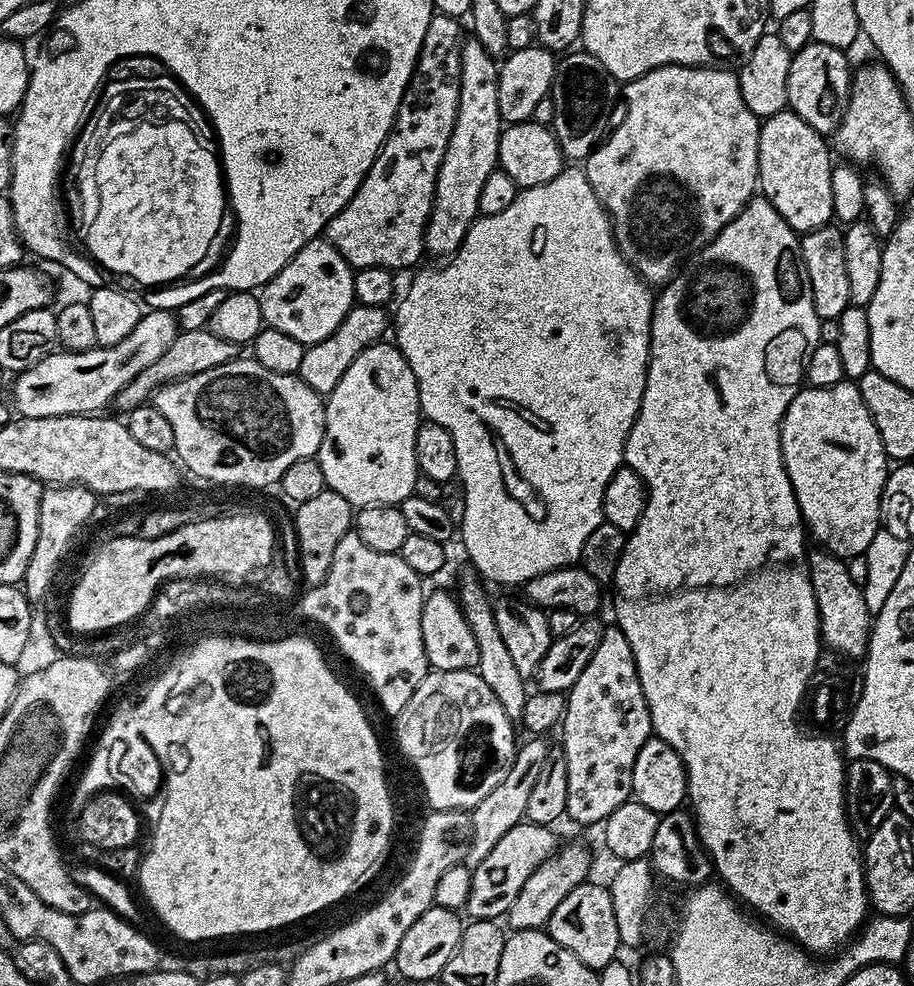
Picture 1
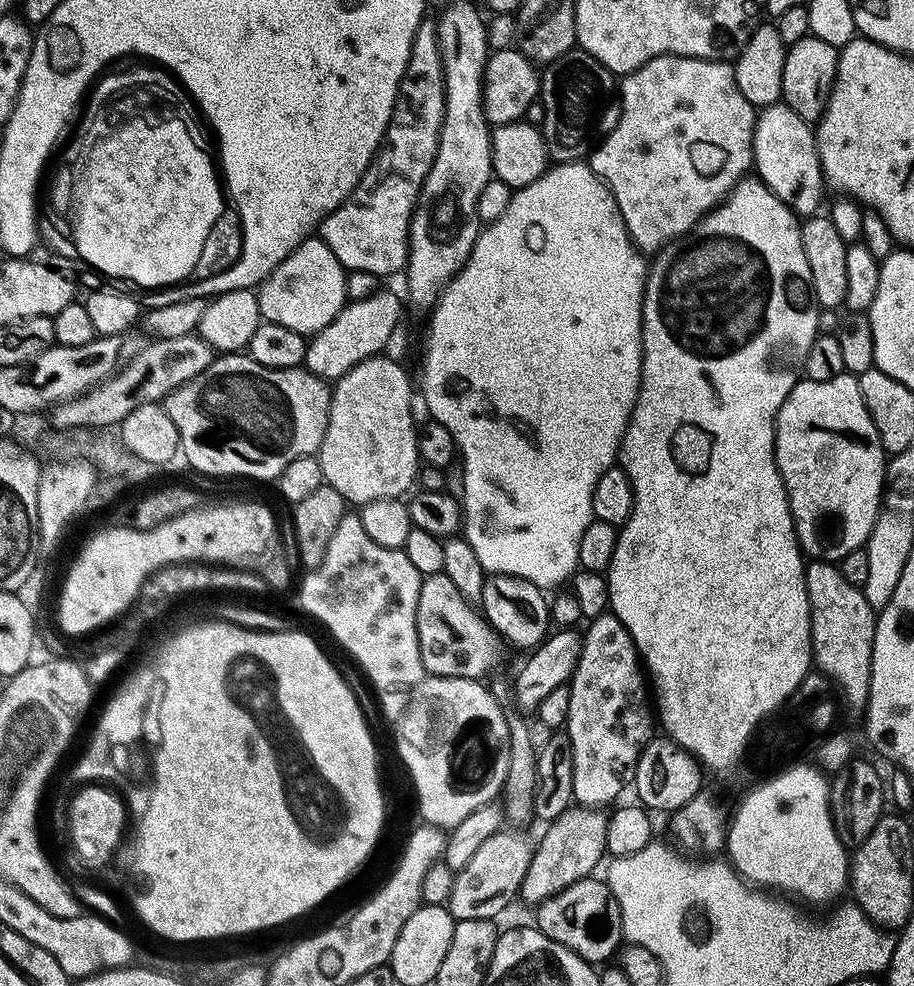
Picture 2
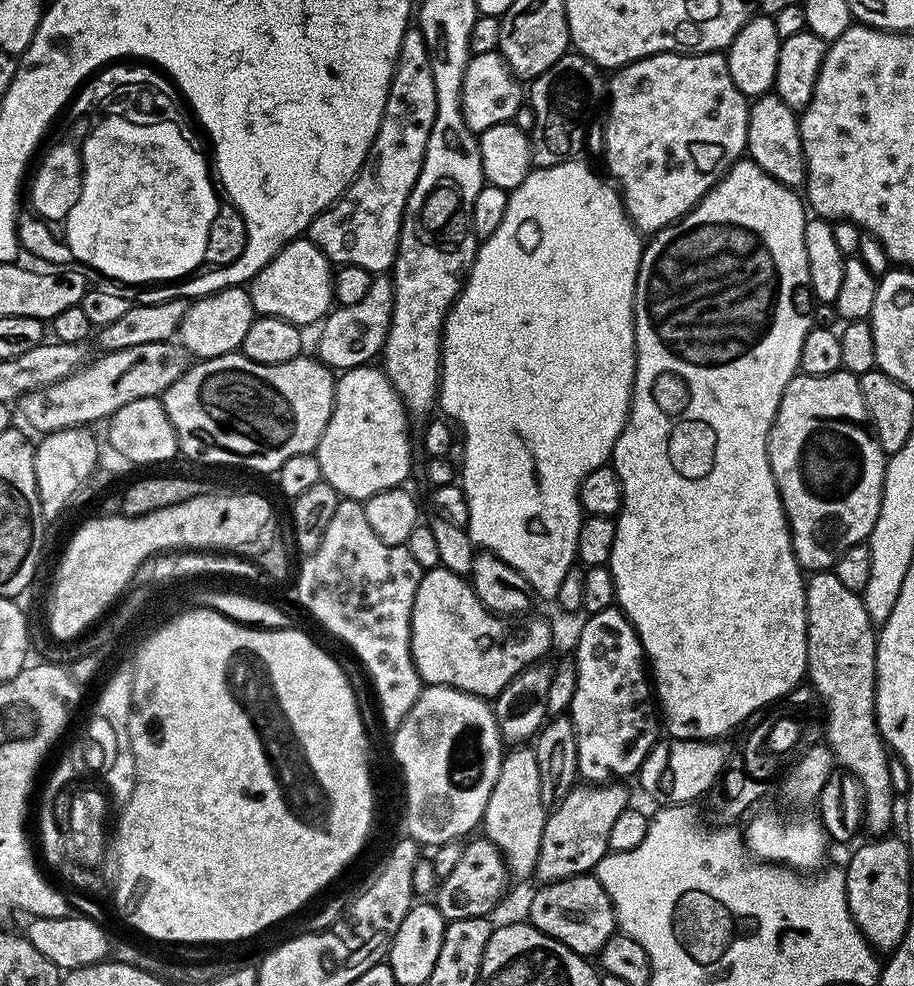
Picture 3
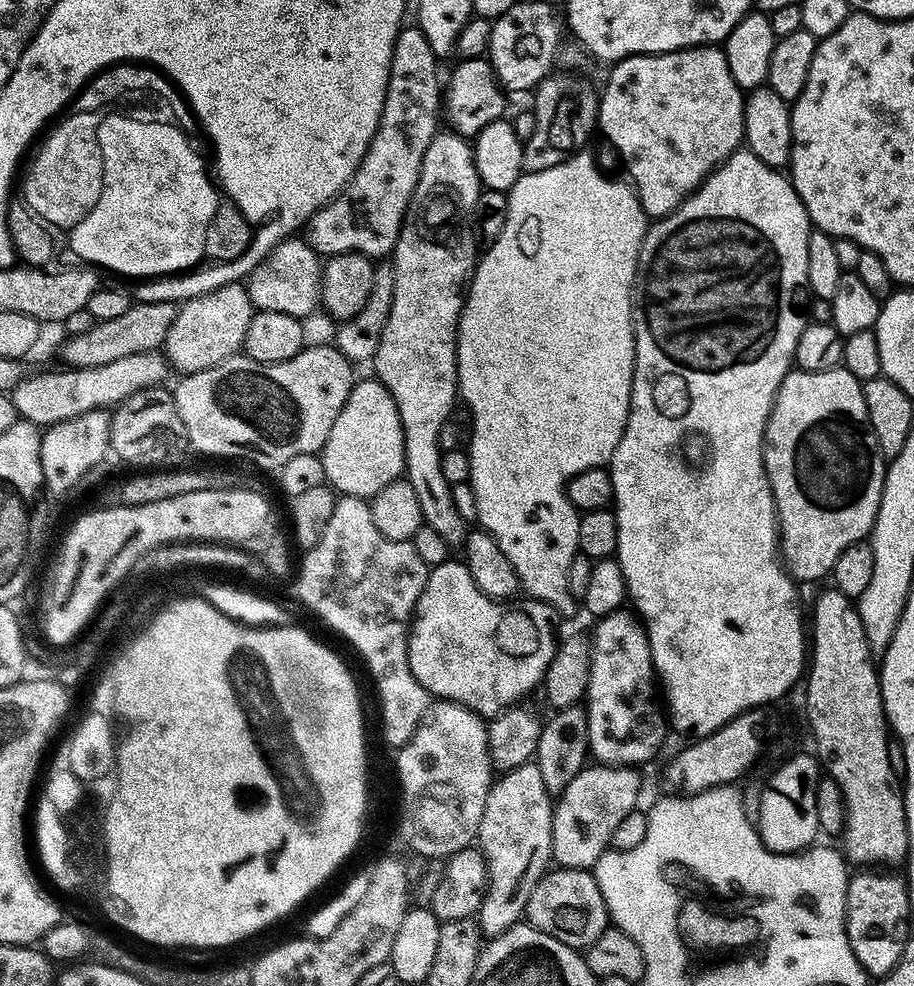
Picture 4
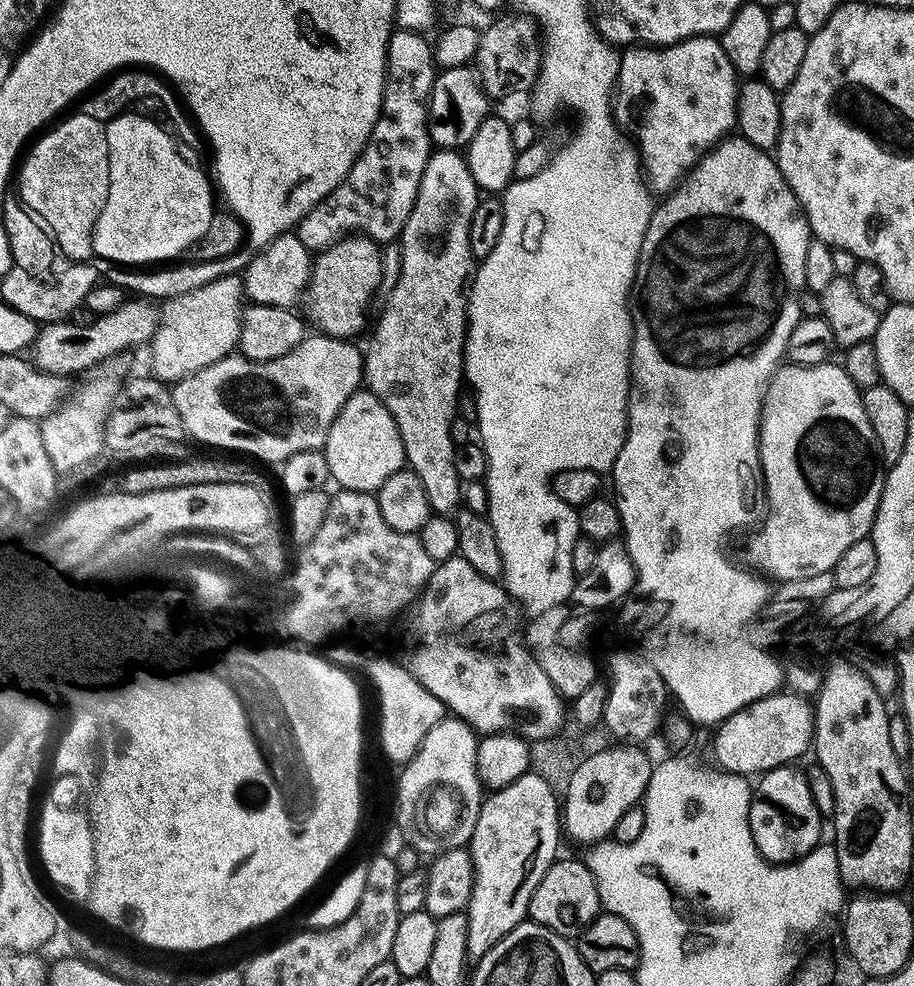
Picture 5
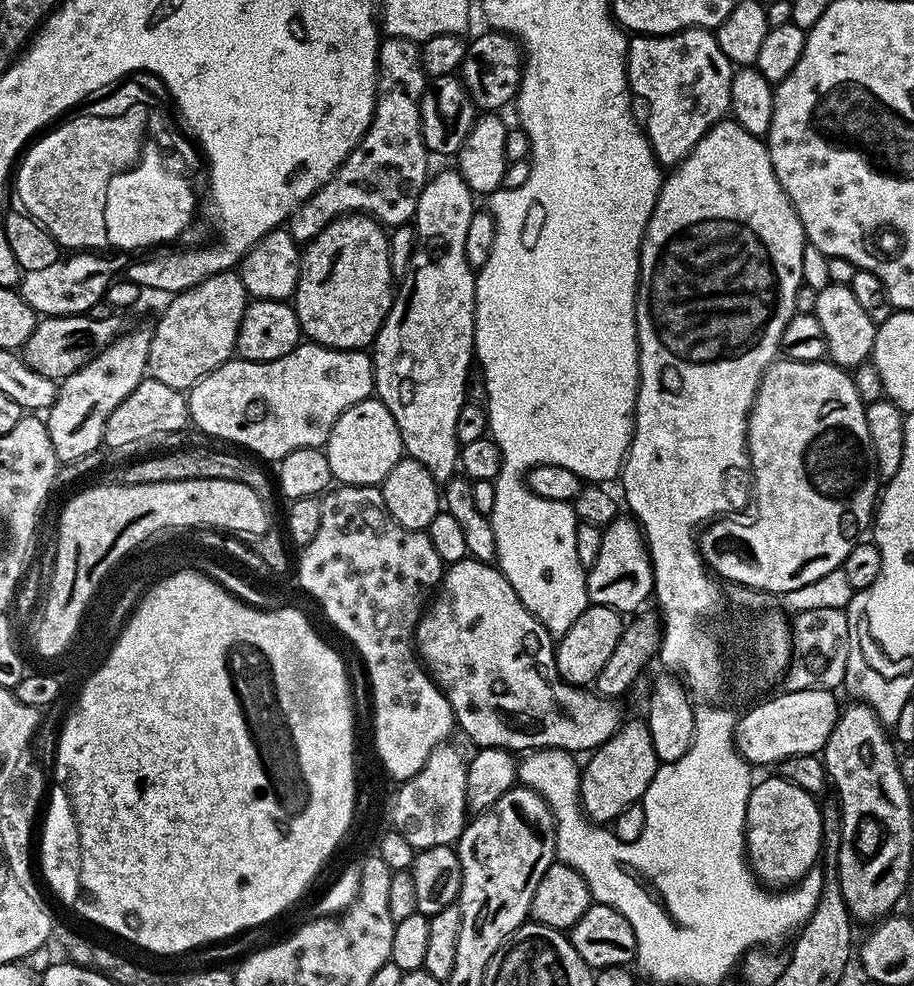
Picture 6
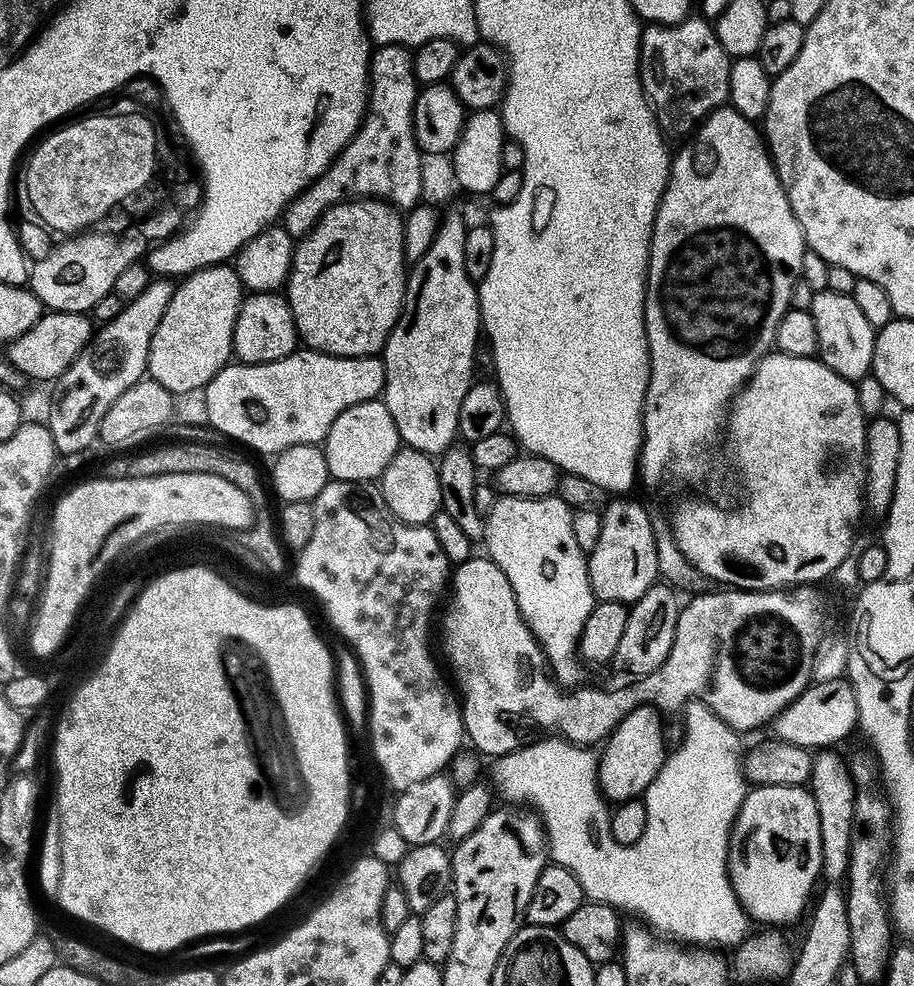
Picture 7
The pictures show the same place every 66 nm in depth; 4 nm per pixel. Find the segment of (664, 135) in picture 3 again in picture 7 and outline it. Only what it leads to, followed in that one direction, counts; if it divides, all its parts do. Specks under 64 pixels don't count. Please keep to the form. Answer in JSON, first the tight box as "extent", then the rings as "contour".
{"extent":[640,14,732,137],"contour":[[[699,14],[678,24],[648,24],[641,31],[640,84],[669,137],[687,137],[715,108],[729,103],[731,69],[732,60],[722,50],[715,27]]]}

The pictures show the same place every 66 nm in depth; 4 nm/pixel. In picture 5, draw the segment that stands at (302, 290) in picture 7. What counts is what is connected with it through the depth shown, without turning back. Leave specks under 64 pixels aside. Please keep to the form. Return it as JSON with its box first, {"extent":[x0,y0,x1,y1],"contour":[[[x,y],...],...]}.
{"extent":[306,236,382,341],"contour":[[[347,236],[315,257],[306,293],[312,299],[312,316],[321,333],[351,341],[368,324],[368,307],[381,291],[382,248],[368,236]]]}

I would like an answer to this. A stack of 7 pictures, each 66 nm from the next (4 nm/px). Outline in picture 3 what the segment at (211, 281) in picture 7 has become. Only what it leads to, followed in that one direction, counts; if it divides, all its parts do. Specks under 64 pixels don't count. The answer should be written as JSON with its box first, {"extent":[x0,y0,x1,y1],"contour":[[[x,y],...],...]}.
{"extent":[178,287,258,358],"contour":[[[247,287],[227,288],[209,296],[191,301],[186,318],[180,324],[178,340],[196,358],[225,356],[241,347],[258,313],[252,309],[252,299]]]}

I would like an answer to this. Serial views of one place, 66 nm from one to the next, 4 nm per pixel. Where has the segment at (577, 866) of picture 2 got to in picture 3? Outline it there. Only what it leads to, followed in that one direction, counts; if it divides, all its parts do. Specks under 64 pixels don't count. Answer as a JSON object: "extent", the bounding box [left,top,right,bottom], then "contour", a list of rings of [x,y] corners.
{"extent":[534,783,630,881],"contour":[[[623,783],[576,786],[554,810],[547,813],[534,873],[537,881],[565,880],[571,876],[591,873],[596,863],[608,855],[610,830],[614,827],[618,814],[622,814],[630,806],[628,792],[620,784]]]}

